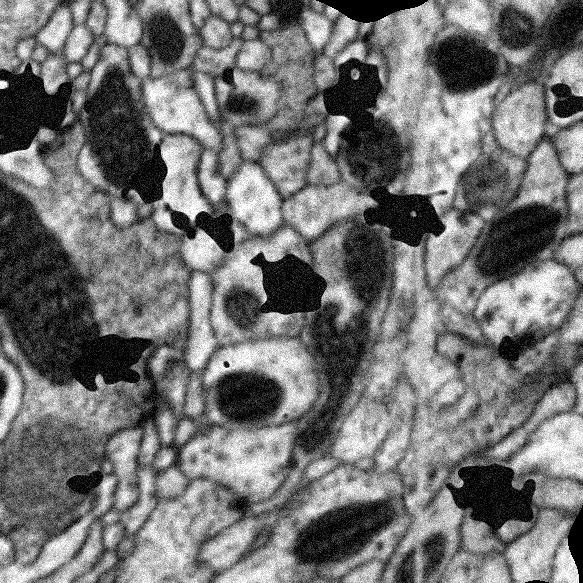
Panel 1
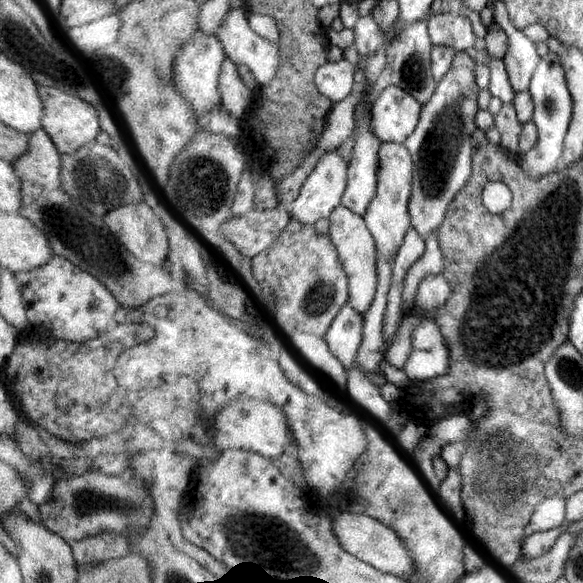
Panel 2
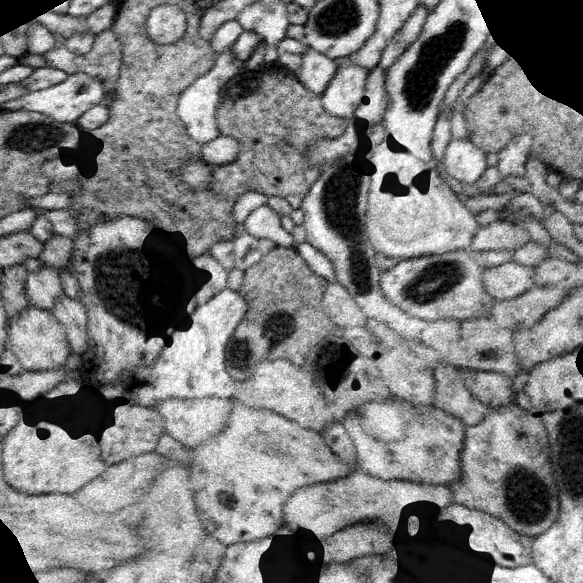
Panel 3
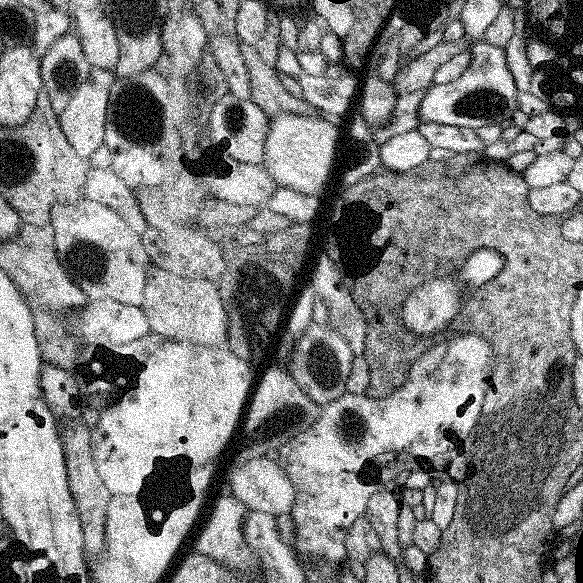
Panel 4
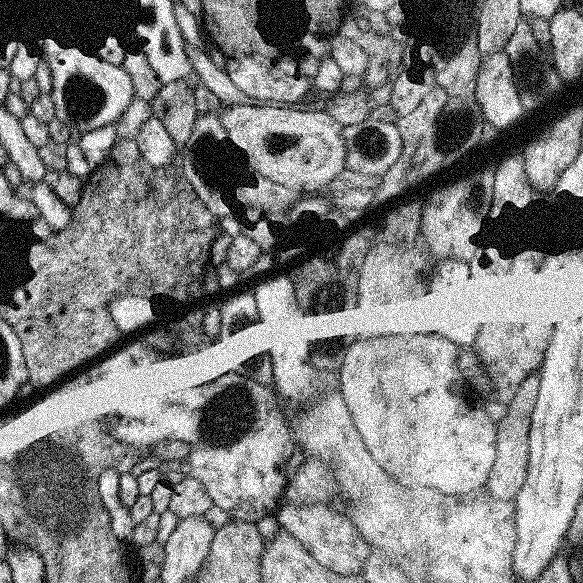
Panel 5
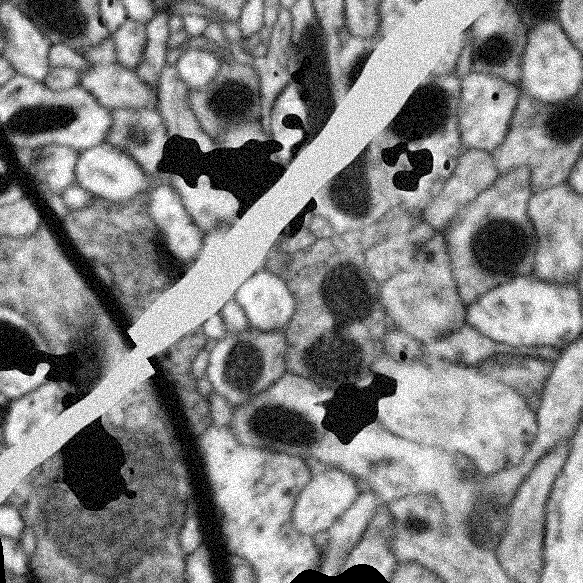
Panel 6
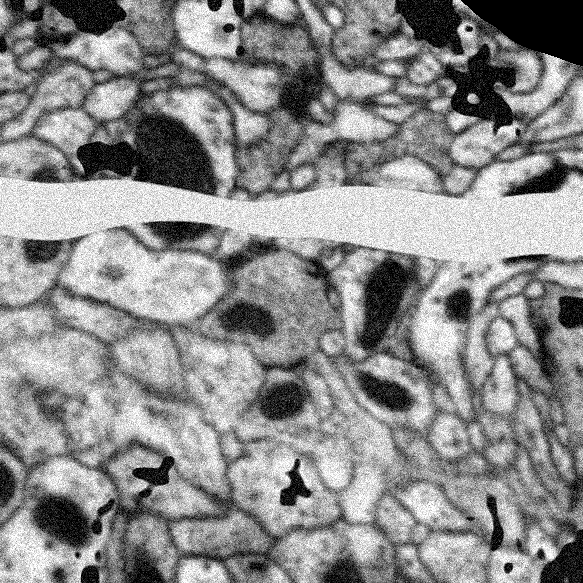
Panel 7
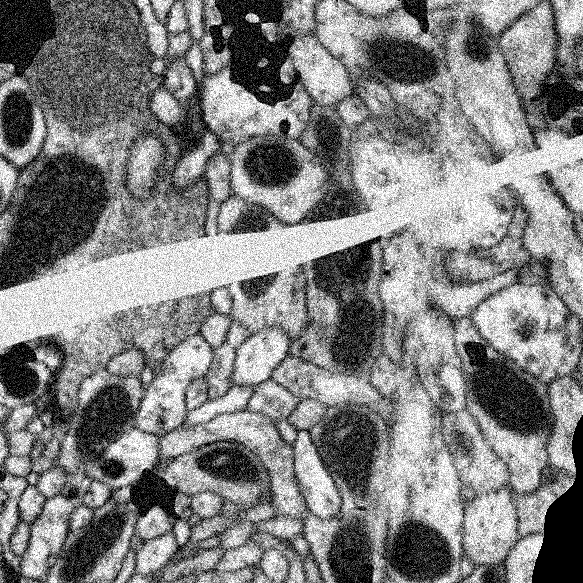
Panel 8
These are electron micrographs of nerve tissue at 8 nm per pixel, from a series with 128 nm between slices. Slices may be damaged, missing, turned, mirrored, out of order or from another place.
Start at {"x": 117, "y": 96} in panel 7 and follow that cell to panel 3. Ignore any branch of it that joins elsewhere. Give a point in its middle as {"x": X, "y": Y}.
{"x": 41, "y": 292}

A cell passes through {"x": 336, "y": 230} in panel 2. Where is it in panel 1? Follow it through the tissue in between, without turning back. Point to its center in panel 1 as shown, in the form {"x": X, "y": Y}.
{"x": 203, "y": 251}

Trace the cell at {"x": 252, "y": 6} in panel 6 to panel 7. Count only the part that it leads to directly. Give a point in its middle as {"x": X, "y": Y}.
{"x": 500, "y": 340}

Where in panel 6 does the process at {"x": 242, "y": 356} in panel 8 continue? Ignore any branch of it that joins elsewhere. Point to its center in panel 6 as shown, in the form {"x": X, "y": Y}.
{"x": 269, "y": 308}

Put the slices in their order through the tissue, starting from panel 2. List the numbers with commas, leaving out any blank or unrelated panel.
2, 1, 8, 6, 4, 5, 3, 7

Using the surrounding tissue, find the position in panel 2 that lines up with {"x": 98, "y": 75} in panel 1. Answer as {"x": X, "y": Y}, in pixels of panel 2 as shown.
{"x": 477, "y": 78}

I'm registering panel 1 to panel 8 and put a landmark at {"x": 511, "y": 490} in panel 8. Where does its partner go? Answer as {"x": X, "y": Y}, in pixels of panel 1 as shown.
{"x": 530, "y": 155}

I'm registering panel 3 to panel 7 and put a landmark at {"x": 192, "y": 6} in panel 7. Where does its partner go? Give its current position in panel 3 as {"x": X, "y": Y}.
{"x": 31, "y": 160}

